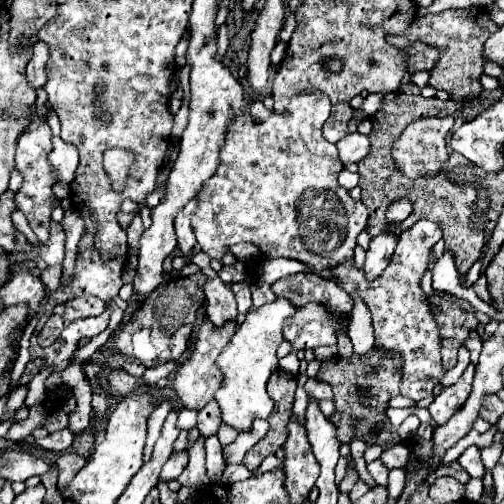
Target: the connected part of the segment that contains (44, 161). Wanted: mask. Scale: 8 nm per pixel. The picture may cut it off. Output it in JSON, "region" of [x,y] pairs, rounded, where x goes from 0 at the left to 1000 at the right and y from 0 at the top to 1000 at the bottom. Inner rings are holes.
{"region":[[[67,222],[56,258],[44,270],[36,270],[36,282],[32,282],[32,333],[48,349],[48,361],[44,361],[40,381],[32,381],[32,389],[28,389],[28,405],[52,425],[52,437],[56,437],[60,452],[67,456],[67,464],[75,468],[75,476],[91,476],[91,468],[95,468],[91,437],[99,437],[103,417],[119,405],[119,397],[111,397],[107,381],[103,381],[107,349],[103,349],[103,329],[95,321],[95,306],[103,298],[99,274],[103,274],[99,250],[91,246],[91,238],[75,234]]]}

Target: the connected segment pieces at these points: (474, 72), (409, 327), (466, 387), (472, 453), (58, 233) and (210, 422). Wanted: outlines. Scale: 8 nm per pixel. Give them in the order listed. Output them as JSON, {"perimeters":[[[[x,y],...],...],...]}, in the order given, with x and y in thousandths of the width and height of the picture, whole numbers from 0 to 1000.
{"perimeters":[[[[948,16],[925,20],[881,20],[873,28],[853,28],[841,36],[825,36],[813,56],[806,56],[794,71],[774,71],[766,83],[782,95],[806,95],[825,83],[853,87],[869,95],[873,115],[865,131],[853,139],[849,171],[865,179],[885,179],[893,198],[921,202],[948,194],[956,187],[952,151],[956,151],[956,87],[948,83]]],[[[829,437],[817,452],[802,456],[790,472],[786,496],[774,512],[770,532],[738,560],[722,556],[722,540],[702,532],[702,520],[687,520],[655,540],[675,548],[675,571],[690,583],[714,579],[722,603],[738,619],[738,643],[746,663],[746,690],[762,702],[798,706],[798,766],[794,782],[817,790],[821,798],[857,786],[861,766],[881,746],[877,710],[873,710],[873,667],[861,627],[845,607],[849,587],[833,571],[833,548],[845,536],[849,508],[857,488],[877,472],[877,456],[853,437]]],[[[933,722],[913,748],[909,758],[893,770],[881,770],[857,798],[853,806],[853,821],[869,841],[881,841],[893,833],[893,825],[901,817],[909,817],[909,810],[917,810],[917,802],[929,794],[937,774],[937,760],[942,742],[940,722]]],[[[944,885],[925,889],[909,917],[925,929],[925,937],[929,937],[937,948],[956,948],[956,944],[960,944],[960,921],[956,921],[956,913],[952,913],[952,893],[948,893]]],[[[99,437],[99,472],[91,484],[79,484],[79,500],[75,508],[95,524],[123,524],[123,508],[127,508],[127,456],[119,440]]],[[[421,794],[417,802],[409,802],[409,810],[401,810],[393,817],[393,837],[389,837],[389,849],[397,853],[397,865],[401,869],[413,869],[413,865],[425,865],[433,861],[433,849],[437,849],[437,813],[433,813],[433,802]]]]}

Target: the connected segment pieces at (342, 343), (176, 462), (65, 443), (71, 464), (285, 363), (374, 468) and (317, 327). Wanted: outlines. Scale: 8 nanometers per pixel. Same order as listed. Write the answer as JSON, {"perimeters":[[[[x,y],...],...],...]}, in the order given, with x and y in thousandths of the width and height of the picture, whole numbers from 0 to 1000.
{"perimeters":[[[[675,659],[671,671],[675,671],[671,675],[671,702],[683,710],[694,710],[702,698],[698,679],[690,675],[690,667],[683,659]]],[[[361,897],[361,901],[341,901],[341,905],[333,909],[333,917],[321,925],[317,952],[321,952],[321,956],[349,952],[349,948],[361,940],[361,933],[369,929],[369,921],[373,921],[373,901],[369,901],[369,897]]],[[[131,847],[115,857],[101,859],[99,865],[91,865],[83,871],[65,873],[63,867],[54,867],[44,871],[42,877],[58,879],[69,877],[77,887],[91,889],[95,895],[105,897],[125,897],[135,885],[139,885],[139,877],[147,873],[147,865],[143,865],[143,857]]],[[[119,901],[119,909],[111,913],[115,925],[115,968],[127,968],[139,948],[147,948],[147,937],[155,937],[163,925],[171,921],[171,909],[163,909],[159,901]]],[[[577,700],[554,714],[552,730],[581,746],[589,746],[593,740],[593,712],[577,712]]],[[[742,913],[742,917],[726,921],[726,929],[730,929],[730,937],[738,940],[738,948],[746,952],[750,964],[766,964],[770,960],[770,929],[754,913]]],[[[607,603],[563,639],[563,675],[579,683],[579,700],[603,690],[667,687],[667,655],[687,651],[690,635],[655,635],[655,623],[635,603]]]]}

